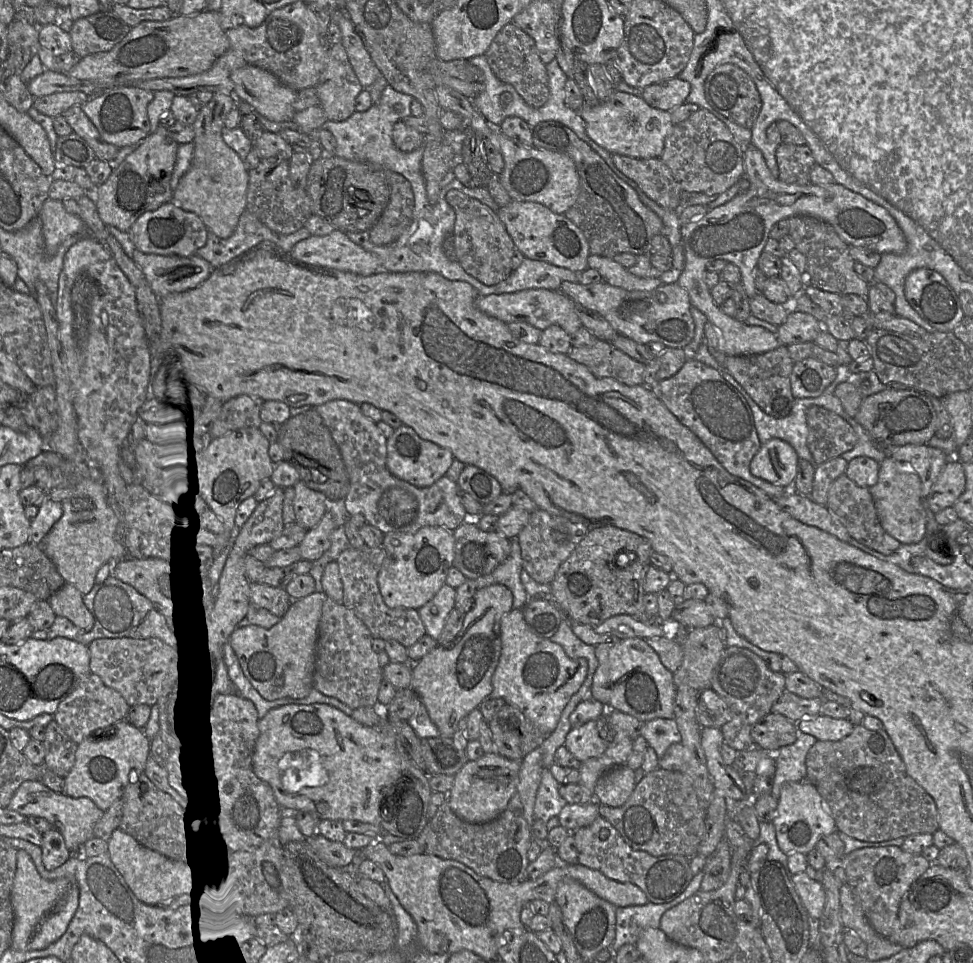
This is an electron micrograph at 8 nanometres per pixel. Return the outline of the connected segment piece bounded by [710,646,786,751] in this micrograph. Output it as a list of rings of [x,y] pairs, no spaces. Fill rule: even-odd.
[[[725,647],[714,668],[710,687],[726,702],[730,710],[730,720],[721,727],[724,743],[737,751],[755,746],[751,729],[759,719],[772,712],[772,705],[786,689],[785,677],[783,672],[772,671],[760,656],[749,649]]]

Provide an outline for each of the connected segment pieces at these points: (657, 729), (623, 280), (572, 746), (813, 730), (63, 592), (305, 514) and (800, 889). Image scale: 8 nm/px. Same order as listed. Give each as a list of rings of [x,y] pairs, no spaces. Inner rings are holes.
[[[657,718],[643,723],[640,736],[646,739],[659,759],[663,757],[669,746],[681,743],[681,734],[674,718]]]
[[[590,254],[587,262],[601,274],[602,281],[627,291],[652,291],[662,285],[660,278],[633,275],[612,258]]]
[[[597,720],[572,727],[568,732],[564,746],[580,762],[601,756],[609,747],[598,731]]]
[[[821,713],[798,721],[799,731],[814,736],[820,741],[838,741],[848,736],[855,725],[849,719],[832,718]]]
[[[65,583],[48,602],[57,616],[66,617],[75,626],[90,631],[94,619],[83,603],[83,596],[73,585]]]
[[[299,481],[294,486],[293,507],[295,523],[309,530],[315,527],[328,511],[328,500],[324,494],[308,488]]]
[[[806,872],[793,875],[792,882],[809,917],[813,921],[818,921],[826,902],[826,892],[823,885],[810,878]]]

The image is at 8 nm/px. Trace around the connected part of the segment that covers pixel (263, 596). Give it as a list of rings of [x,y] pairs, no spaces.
[[[250,583],[249,599],[251,605],[264,608],[279,618],[285,615],[293,601],[284,588],[261,583]]]

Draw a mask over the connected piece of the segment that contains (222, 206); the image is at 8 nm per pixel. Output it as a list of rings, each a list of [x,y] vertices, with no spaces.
[[[215,92],[210,102],[199,110],[192,125],[195,137],[191,166],[173,191],[172,200],[181,209],[198,215],[207,230],[222,239],[235,232],[241,214],[247,209],[249,171],[222,138],[226,117],[236,106],[237,99],[233,94]]]

